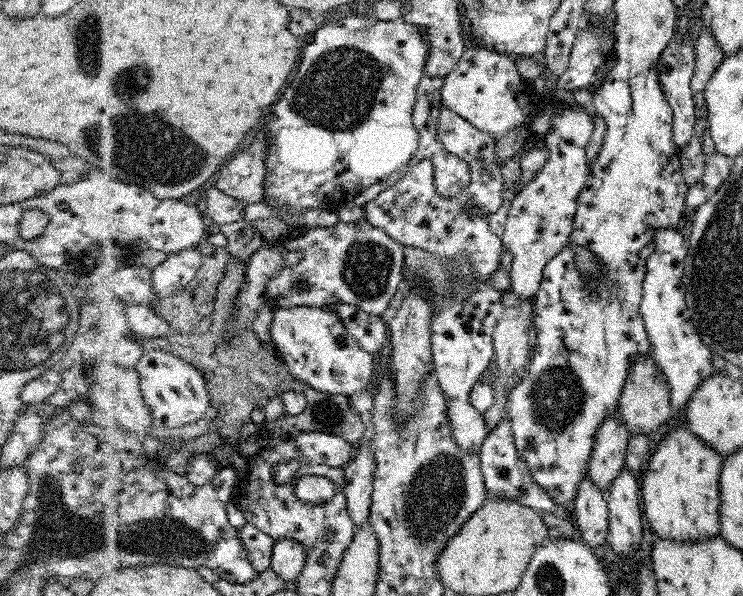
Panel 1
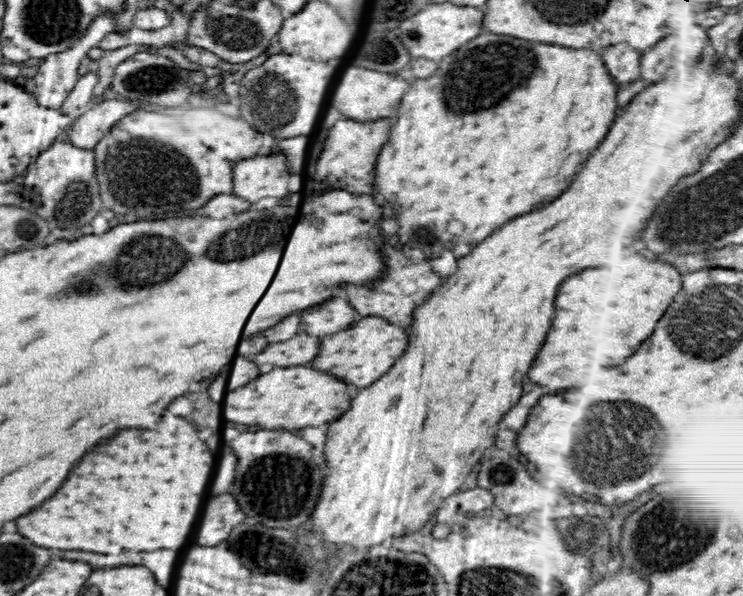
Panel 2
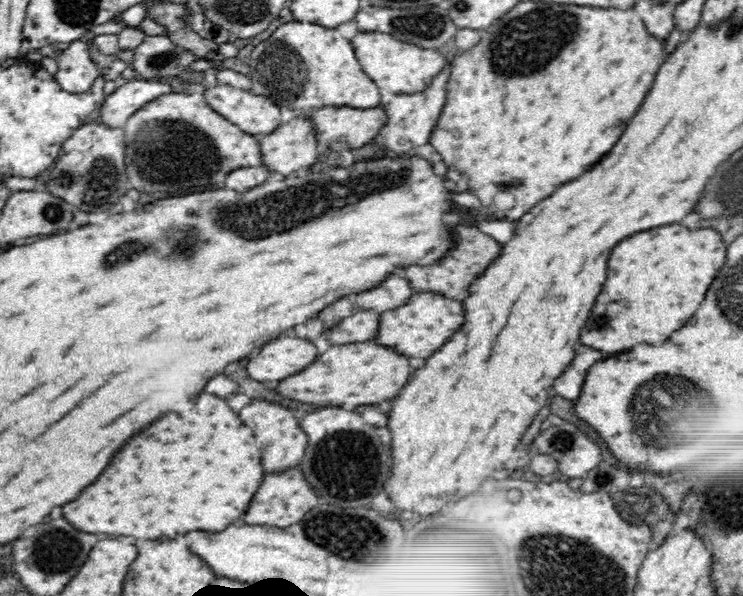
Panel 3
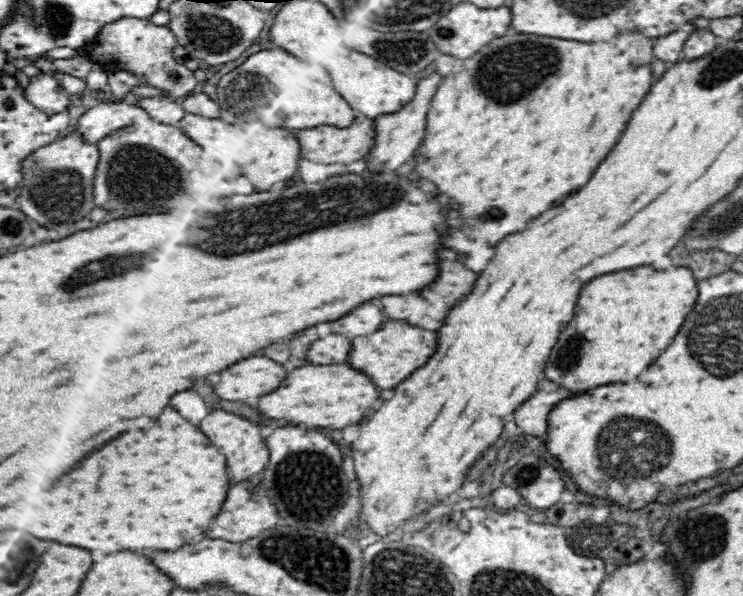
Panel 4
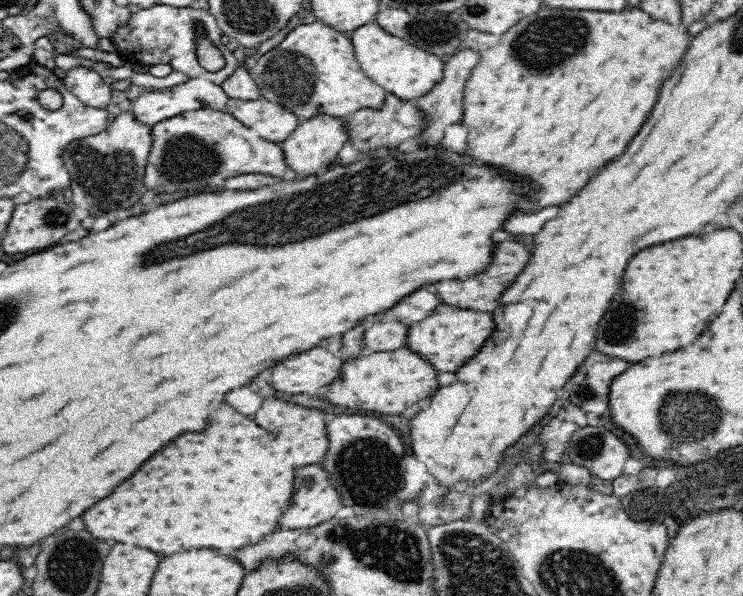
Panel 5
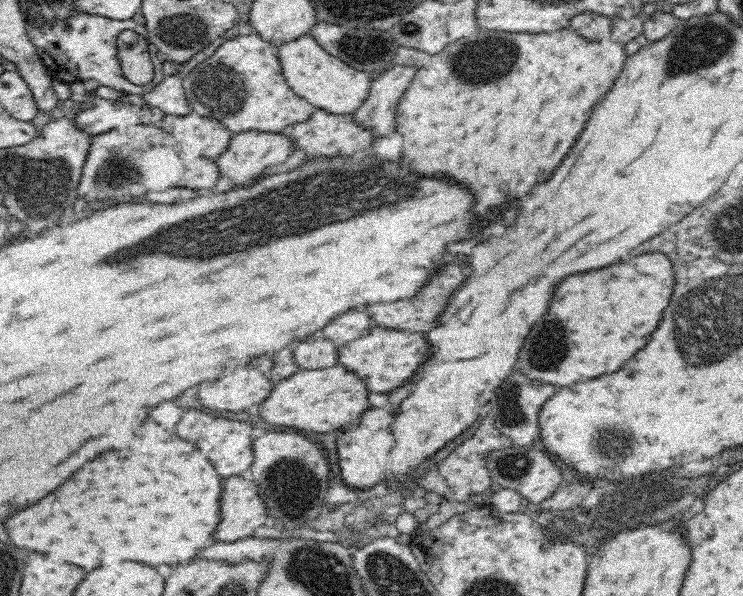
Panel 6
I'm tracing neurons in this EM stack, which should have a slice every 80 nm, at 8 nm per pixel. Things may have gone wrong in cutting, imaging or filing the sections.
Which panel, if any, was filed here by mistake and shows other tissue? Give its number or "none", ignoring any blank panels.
1

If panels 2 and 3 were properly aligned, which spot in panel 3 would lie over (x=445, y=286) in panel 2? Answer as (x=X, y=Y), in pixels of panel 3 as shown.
(x=495, y=258)

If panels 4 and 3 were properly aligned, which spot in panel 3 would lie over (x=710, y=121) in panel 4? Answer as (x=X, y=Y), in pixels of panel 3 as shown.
(x=734, y=75)

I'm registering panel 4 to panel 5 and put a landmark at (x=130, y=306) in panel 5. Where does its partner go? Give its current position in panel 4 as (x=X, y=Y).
(x=77, y=317)

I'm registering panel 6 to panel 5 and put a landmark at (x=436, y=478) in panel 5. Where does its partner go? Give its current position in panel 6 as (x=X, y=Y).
(x=354, y=498)

